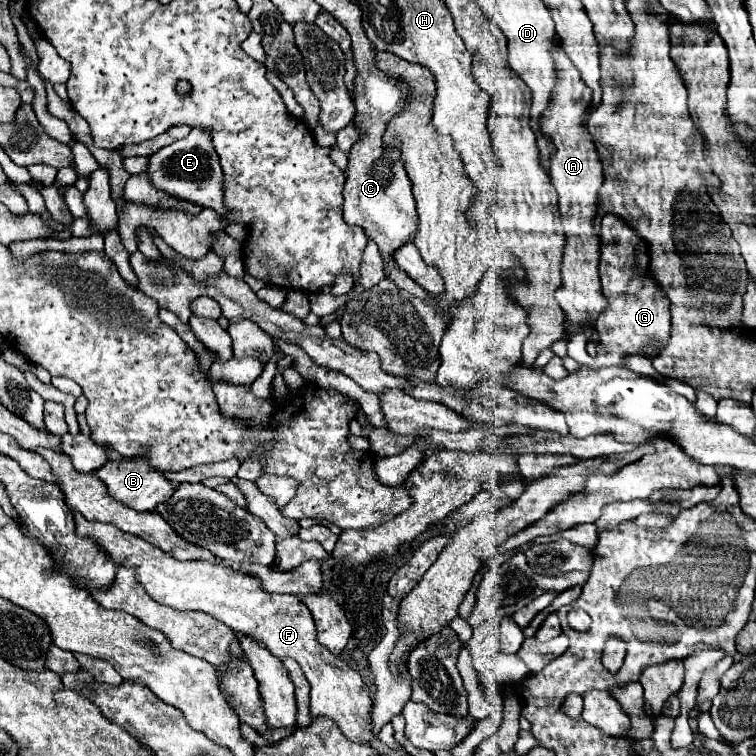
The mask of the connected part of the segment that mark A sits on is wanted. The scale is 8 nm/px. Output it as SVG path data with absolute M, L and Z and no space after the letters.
M555 49L557 85L551 97L549 109L543 113L543 133L547 133L557 151L551 157L551 183L559 195L558 206L563 213L573 213L573 209L587 209L587 217L597 215L599 189L603 185L603 169L595 151L595 143L585 127L585 111L591 103L591 89L583 85L579 71L567 59L563 49Z

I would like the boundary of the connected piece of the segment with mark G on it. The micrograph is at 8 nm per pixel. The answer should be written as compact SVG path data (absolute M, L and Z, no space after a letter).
M611 213L601 219L601 263L599 277L609 307L595 321L599 333L597 357L605 365L623 365L629 355L655 357L669 343L671 315L669 299L647 275L647 247L623 221Z

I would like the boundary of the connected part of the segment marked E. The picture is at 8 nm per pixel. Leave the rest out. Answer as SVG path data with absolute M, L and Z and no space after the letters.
M191 129L191 133L185 139L175 141L159 149L157 153L153 153L149 157L149 165L145 173L149 175L149 181L167 195L173 195L181 201L189 201L201 207L211 207L217 213L225 211L223 207L223 171L219 165L219 157L213 149L211 137L203 129Z

